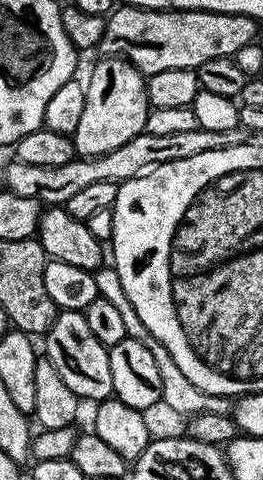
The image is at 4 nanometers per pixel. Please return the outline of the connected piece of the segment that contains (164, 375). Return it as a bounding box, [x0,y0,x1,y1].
[94,266,232,415]

